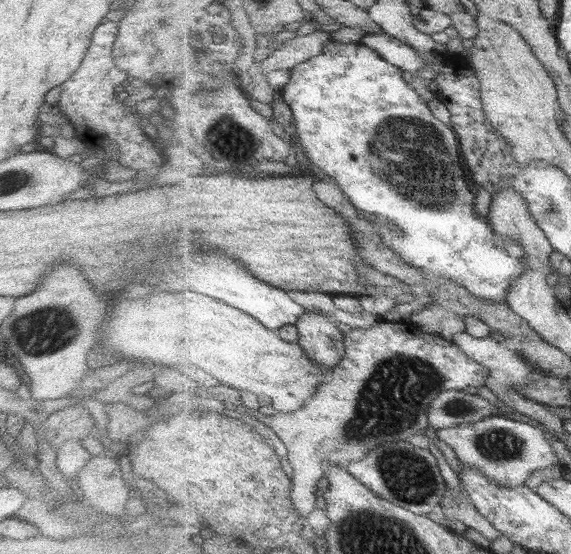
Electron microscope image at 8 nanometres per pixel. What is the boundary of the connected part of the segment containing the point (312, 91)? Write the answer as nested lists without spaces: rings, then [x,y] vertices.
[[[332,40],[325,44],[324,53],[299,64],[292,70],[291,80],[284,86],[281,93],[293,111],[294,122],[298,126],[297,134],[299,134],[301,144],[311,158],[311,162],[337,181],[345,195],[350,197],[350,200],[360,211],[391,220],[391,224],[378,225],[380,234],[388,246],[396,250],[406,262],[417,266],[419,269],[424,269],[427,273],[434,274],[436,277],[446,277],[457,283],[461,282],[462,286],[470,289],[470,292],[473,292],[478,298],[486,299],[490,305],[507,304],[507,296],[514,288],[517,278],[520,278],[527,271],[524,247],[519,240],[514,240],[509,236],[500,236],[495,232],[493,225],[490,227],[484,218],[480,219],[475,213],[476,196],[472,192],[468,180],[466,180],[468,176],[466,176],[466,167],[462,164],[462,161],[464,162],[463,152],[458,135],[452,126],[446,126],[444,122],[440,122],[432,114],[432,108],[428,106],[428,102],[416,92],[416,89],[411,86],[411,82],[404,78],[402,67],[386,61],[377,50],[364,45],[362,42],[341,43]]]

